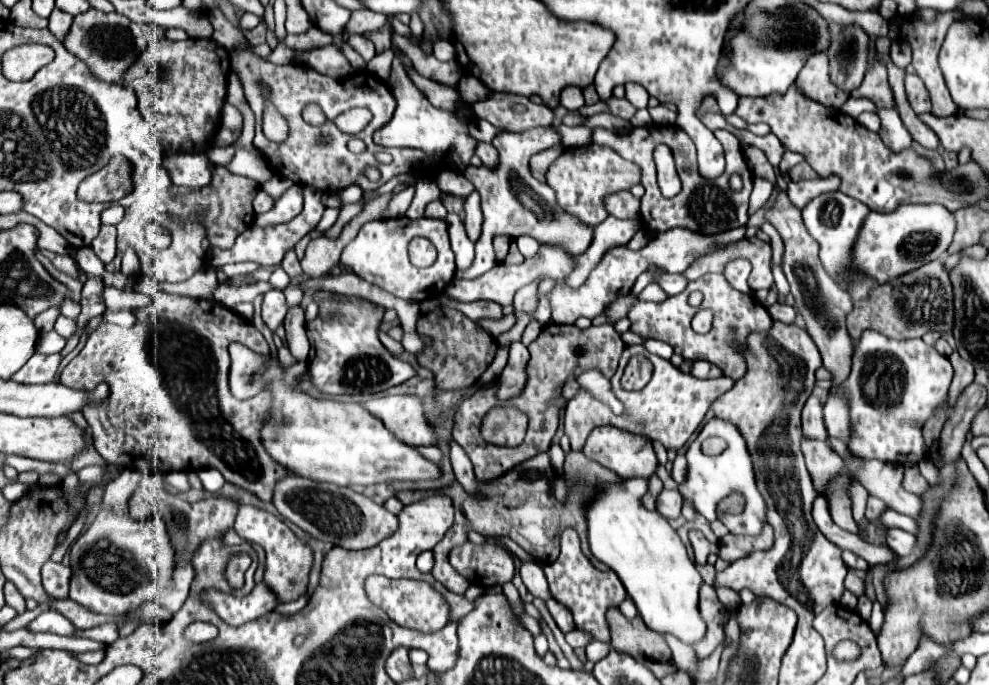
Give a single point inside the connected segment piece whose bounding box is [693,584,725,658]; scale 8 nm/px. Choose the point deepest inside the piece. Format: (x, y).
(711, 610)

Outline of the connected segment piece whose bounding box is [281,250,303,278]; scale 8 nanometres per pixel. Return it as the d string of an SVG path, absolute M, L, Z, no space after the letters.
M293 250L285 254L285 258L283 258L283 262L281 262L281 268L283 268L291 278L295 278L295 276L299 276L299 274L303 272L301 266L299 266L299 260L297 260L297 256L295 256Z

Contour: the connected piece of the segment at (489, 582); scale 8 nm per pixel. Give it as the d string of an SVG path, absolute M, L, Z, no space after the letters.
M487 540L485 546L467 542L449 554L451 566L475 586L495 586L511 582L515 576L515 557L499 544Z

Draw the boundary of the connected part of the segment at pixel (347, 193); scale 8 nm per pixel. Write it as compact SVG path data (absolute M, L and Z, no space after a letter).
M349 186L349 190L341 190L339 196L343 202L342 205L359 201L363 196L363 191L358 186Z

